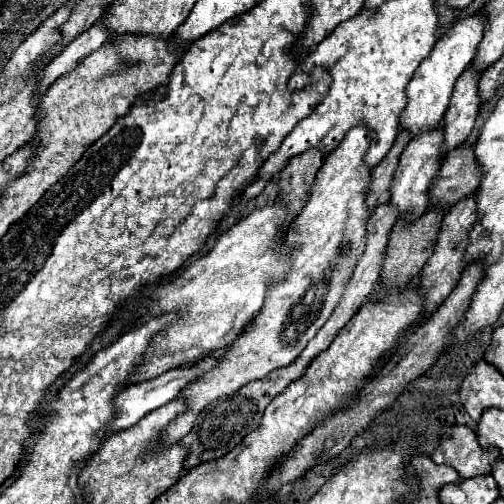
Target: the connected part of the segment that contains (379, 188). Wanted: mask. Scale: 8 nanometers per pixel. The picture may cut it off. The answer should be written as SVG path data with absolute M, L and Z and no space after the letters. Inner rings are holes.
M399 130L393 148L387 152L387 156L381 160L381 164L377 168L371 170L371 184L369 184L369 194L365 196L365 204L369 206L369 210L373 212L377 206L387 204L389 202L389 188L391 188L391 180L393 174L397 170L399 164L399 156L403 152L403 148L409 144L411 134L407 130Z

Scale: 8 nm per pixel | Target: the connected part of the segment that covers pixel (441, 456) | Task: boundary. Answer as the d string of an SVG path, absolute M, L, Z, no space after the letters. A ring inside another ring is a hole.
M455 424L443 428L443 440L431 452L431 458L437 464L453 466L461 478L473 478L491 472L491 464L499 458L499 450L495 450L495 446L481 448L469 426Z

